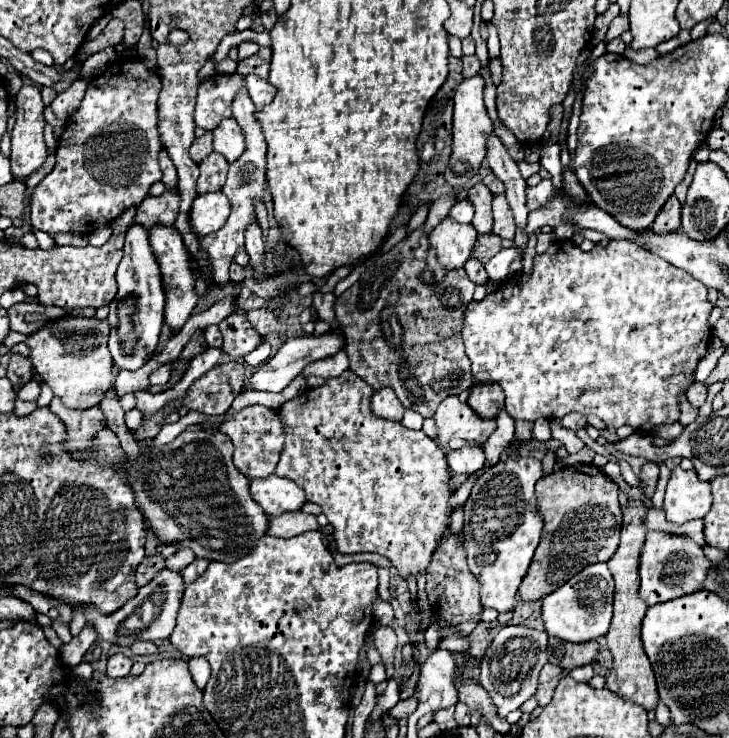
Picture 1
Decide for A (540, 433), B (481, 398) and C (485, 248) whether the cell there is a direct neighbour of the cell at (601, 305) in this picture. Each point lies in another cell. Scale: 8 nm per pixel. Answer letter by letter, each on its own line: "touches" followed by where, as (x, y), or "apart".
A: touches (542, 418)
B: touches (499, 385)
C: apart

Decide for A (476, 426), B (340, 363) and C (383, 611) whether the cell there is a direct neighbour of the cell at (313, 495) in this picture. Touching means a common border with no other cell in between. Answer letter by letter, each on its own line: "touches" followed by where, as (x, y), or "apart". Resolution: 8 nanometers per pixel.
A: touches (438, 445)
B: touches (337, 375)
C: apart

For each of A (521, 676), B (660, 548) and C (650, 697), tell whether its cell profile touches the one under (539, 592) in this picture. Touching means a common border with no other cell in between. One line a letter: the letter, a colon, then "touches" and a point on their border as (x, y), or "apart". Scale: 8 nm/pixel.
A: apart
B: apart
C: touches (620, 533)

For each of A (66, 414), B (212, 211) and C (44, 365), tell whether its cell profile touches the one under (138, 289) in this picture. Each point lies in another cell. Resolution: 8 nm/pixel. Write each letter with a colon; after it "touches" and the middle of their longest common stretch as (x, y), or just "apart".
A: apart
B: apart
C: touches (110, 353)

